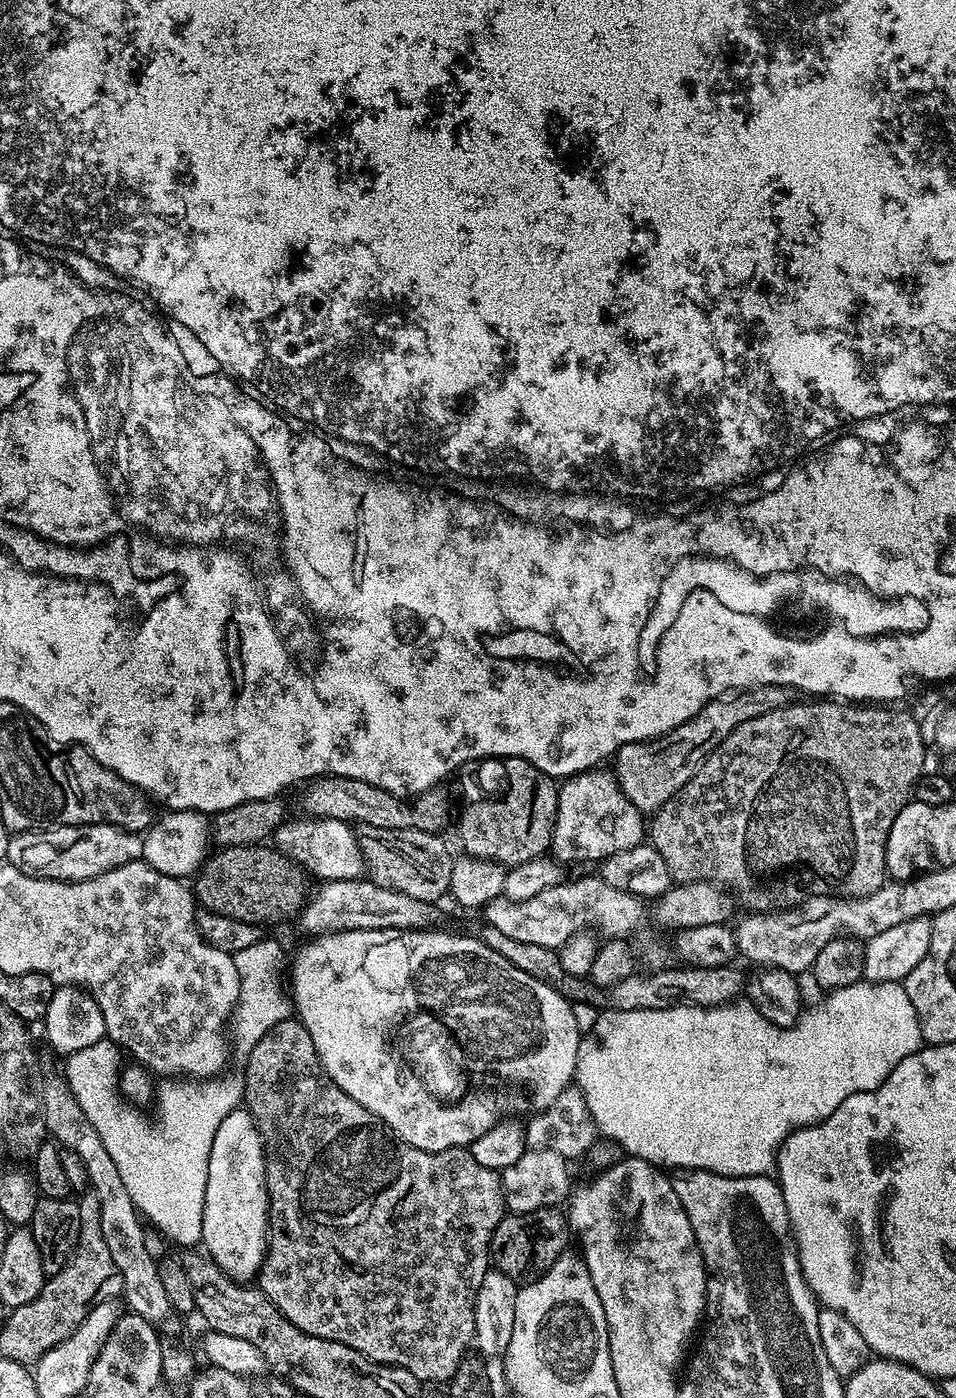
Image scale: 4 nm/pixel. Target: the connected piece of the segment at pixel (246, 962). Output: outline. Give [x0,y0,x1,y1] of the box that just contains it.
[232,938,294,1050]

